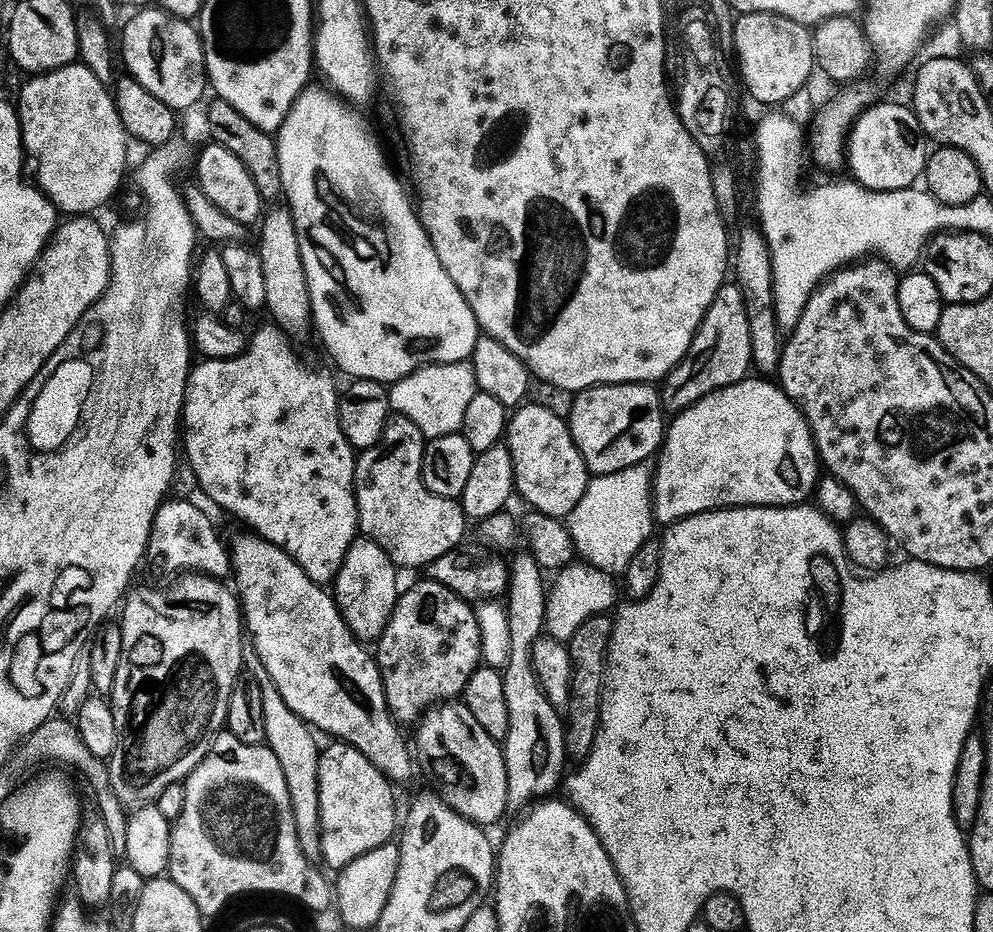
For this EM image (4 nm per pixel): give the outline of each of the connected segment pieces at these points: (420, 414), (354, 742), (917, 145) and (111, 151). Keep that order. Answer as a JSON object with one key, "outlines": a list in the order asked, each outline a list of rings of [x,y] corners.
{"outlines":[[[[471,363],[428,364],[391,385],[388,397],[396,416],[406,418],[422,430],[425,441],[457,434],[463,429],[466,410],[477,393],[475,370]]],[[[247,534],[248,536],[236,536],[230,540],[230,557],[232,562],[231,575],[236,576],[236,584],[234,583],[234,592],[240,602],[240,610],[247,635],[250,637],[250,647],[258,654],[258,658],[262,658],[262,666],[266,666],[266,674],[270,674],[270,678],[274,682],[274,686],[278,686],[278,694],[282,694],[282,702],[286,702],[286,706],[290,706],[290,710],[294,710],[294,714],[298,714],[308,723],[317,733],[332,736],[337,741],[349,744],[351,748],[357,748],[375,768],[384,773],[389,781],[408,780],[412,776],[412,764],[414,768],[414,752],[404,741],[401,725],[393,720],[388,703],[386,702],[386,694],[384,693],[384,679],[380,677],[379,663],[374,659],[367,647],[356,639],[355,634],[348,629],[346,622],[342,618],[339,606],[336,605],[333,593],[327,587],[315,584],[306,574],[306,570],[302,570],[302,566],[298,566],[298,562],[294,562],[294,558],[287,556],[278,546],[274,546],[268,540],[264,540],[261,536],[255,534]]],[[[880,104],[869,107],[852,128],[846,149],[846,164],[852,167],[851,179],[875,192],[893,192],[913,187],[925,175],[930,141],[925,136],[911,107]]],[[[82,62],[66,66],[62,70],[45,72],[43,76],[32,76],[29,84],[20,92],[18,111],[20,132],[24,136],[27,155],[36,159],[38,187],[52,205],[61,213],[69,212],[72,218],[84,218],[96,214],[116,196],[116,191],[124,184],[128,172],[128,131],[118,118],[116,101],[109,85],[103,84]]]]}

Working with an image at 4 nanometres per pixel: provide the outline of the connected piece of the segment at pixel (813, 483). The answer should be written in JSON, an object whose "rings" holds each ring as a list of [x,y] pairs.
{"rings":[[[749,378],[740,384],[729,388],[718,390],[706,398],[699,400],[692,408],[679,413],[676,420],[671,421],[667,429],[664,446],[659,453],[658,461],[654,468],[654,479],[652,481],[652,510],[657,525],[671,526],[679,520],[685,520],[687,516],[697,516],[703,512],[719,512],[722,508],[790,508],[803,505],[813,499],[814,493],[822,479],[822,465],[820,454],[816,451],[816,443],[812,441],[812,432],[808,428],[808,421],[804,419],[803,412],[797,408],[796,403],[784,393],[783,388],[775,383],[767,384],[767,379]]]}

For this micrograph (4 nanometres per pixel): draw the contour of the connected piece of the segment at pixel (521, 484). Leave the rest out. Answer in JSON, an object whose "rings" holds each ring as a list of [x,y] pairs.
{"rings":[[[528,402],[517,407],[511,413],[506,433],[506,447],[513,459],[513,478],[515,491],[539,515],[552,516],[555,520],[564,520],[582,502],[582,494],[586,494],[590,473],[578,446],[568,429],[568,421],[558,414],[550,414],[550,410],[542,410],[542,406]]]}

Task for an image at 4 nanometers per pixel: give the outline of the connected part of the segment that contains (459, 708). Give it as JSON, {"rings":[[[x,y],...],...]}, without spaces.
{"rings":[[[448,702],[444,705],[438,706],[434,709],[431,709],[419,723],[417,727],[418,736],[416,738],[416,744],[414,740],[414,746],[416,749],[416,758],[420,767],[420,764],[427,776],[430,780],[431,784],[435,787],[433,788],[435,791],[438,791],[441,794],[441,800],[445,804],[450,805],[450,807],[455,810],[455,812],[466,818],[472,824],[476,825],[477,827],[483,828],[491,828],[490,826],[498,823],[504,816],[504,814],[509,811],[508,802],[509,802],[509,782],[506,778],[506,764],[505,764],[505,756],[503,752],[503,747],[501,743],[495,741],[492,736],[484,730],[484,727],[480,725],[472,712],[466,707],[466,705],[462,702]]]}

